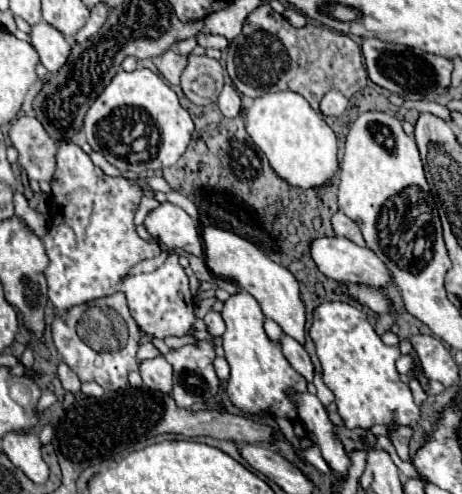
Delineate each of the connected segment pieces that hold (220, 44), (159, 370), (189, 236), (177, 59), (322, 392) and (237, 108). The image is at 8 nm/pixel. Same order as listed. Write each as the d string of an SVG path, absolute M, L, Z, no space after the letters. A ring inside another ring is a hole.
M199 33L197 35L197 41L199 41L199 45L201 47L213 47L213 49L227 49L227 45L229 45L229 41L225 39L225 37L221 37L221 35L203 35L203 33Z
M165 357L147 359L139 367L143 383L159 393L171 393L173 389L173 367Z
M161 203L159 207L155 207L145 217L145 227L151 235L159 235L159 239L167 247L183 249L191 255L205 257L201 241L201 223L177 205Z
M169 49L161 57L159 71L171 85L179 85L181 83L181 73L185 69L185 61L187 61L187 57L181 57L181 53L177 53L175 49Z
M315 373L313 383L315 383L315 387L317 387L317 397L321 399L321 403L323 403L325 407L329 407L329 403L331 403L335 397L333 397L333 393L327 389L327 385L323 383L323 379L321 379L321 375L319 375L319 373Z
M225 85L221 95L219 95L219 99L217 99L217 105L219 105L219 109L221 109L221 113L225 117L229 117L229 119L237 117L241 113L241 97L235 91L235 87Z

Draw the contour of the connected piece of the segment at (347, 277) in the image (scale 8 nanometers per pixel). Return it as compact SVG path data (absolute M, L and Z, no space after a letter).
M317 237L317 239L311 241L309 251L311 251L311 259L315 261L317 269L329 279L365 283L365 285L375 285L375 287L381 287L381 289L389 283L391 273L379 261L379 257L371 249L359 247L349 239L343 239L343 237Z

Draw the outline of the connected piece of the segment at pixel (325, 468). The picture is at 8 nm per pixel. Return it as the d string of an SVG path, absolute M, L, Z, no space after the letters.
M316 442L304 450L306 460L324 474L330 475L331 470L321 455L320 448Z

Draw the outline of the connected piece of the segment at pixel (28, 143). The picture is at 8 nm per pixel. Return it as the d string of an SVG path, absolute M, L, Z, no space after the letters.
M23 115L23 117L19 117L19 119L13 121L13 125L9 129L9 139L11 139L11 145L19 151L17 163L29 175L29 179L35 179L35 181L51 181L51 175L55 171L57 143L53 141L53 137L49 137L49 133L45 133L45 127L35 117Z

